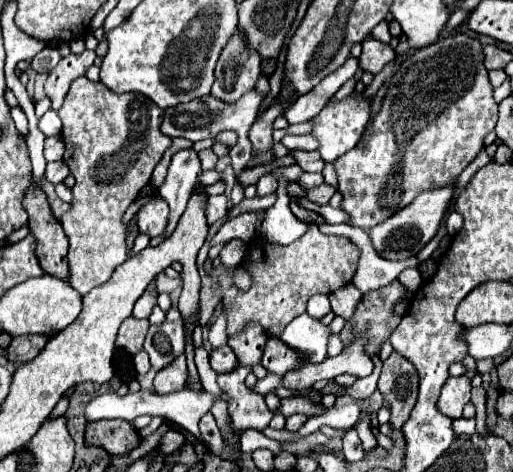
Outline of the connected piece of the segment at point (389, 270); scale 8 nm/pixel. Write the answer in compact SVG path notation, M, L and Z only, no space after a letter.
M318 224L318 227L324 234L348 237L352 243L356 243L360 247L360 263L358 263L352 284L358 287L362 293L380 289L380 287L388 285L392 279L396 279L402 273L402 269L418 265L416 257L410 257L404 261L388 261L388 259L380 257L368 239L368 233L360 227L329 224Z

